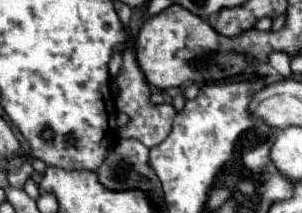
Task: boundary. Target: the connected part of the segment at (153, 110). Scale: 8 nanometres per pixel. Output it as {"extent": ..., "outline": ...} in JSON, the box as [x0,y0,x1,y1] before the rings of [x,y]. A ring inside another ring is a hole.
{"extent":[116,37,176,147],"outline":[[[128,37],[126,49],[124,49],[124,63],[122,63],[122,69],[120,69],[118,77],[116,77],[116,83],[120,87],[120,93],[116,97],[116,107],[118,107],[118,111],[122,111],[122,113],[126,113],[130,117],[128,125],[124,129],[120,129],[120,135],[122,137],[134,137],[134,139],[142,141],[146,147],[154,147],[154,145],[162,143],[166,139],[166,135],[170,133],[170,125],[172,125],[172,119],[176,115],[176,109],[172,105],[168,105],[168,103],[156,105],[156,103],[150,101],[152,89],[146,83],[138,63],[136,63],[136,53],[134,53],[130,37]]]}

